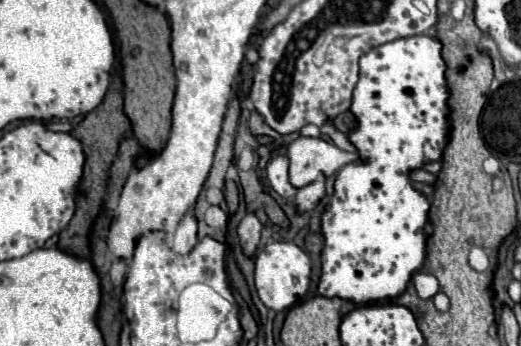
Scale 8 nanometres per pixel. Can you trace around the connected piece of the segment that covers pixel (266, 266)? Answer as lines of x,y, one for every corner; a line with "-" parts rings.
274,241
256,255
256,289
268,309
284,311
292,307
310,285
310,257
294,243

